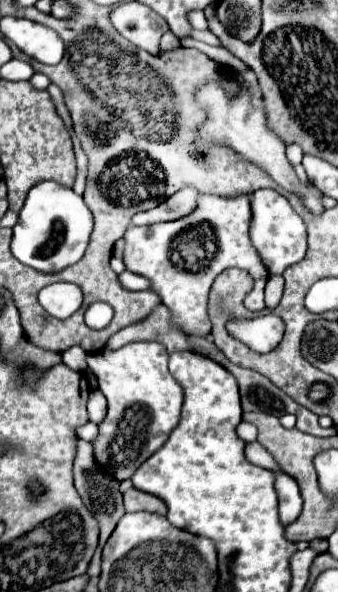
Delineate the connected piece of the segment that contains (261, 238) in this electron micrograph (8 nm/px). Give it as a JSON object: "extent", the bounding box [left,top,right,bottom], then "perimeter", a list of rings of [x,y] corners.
{"extent":[251,190,307,274],"perimeter":[[[257,190],[251,194],[251,240],[269,274],[283,274],[285,268],[299,262],[307,252],[307,232],[303,220],[295,214],[285,196],[275,190]]]}

